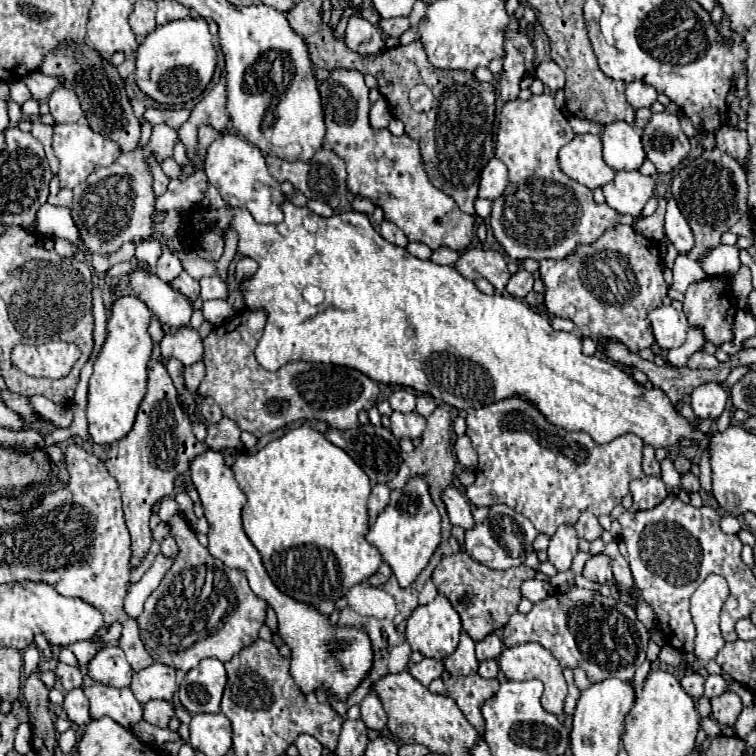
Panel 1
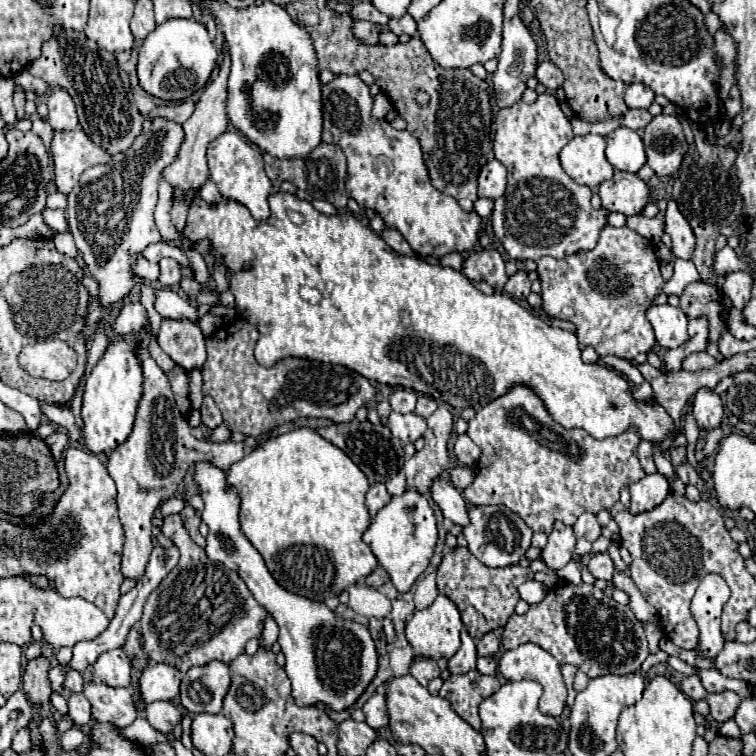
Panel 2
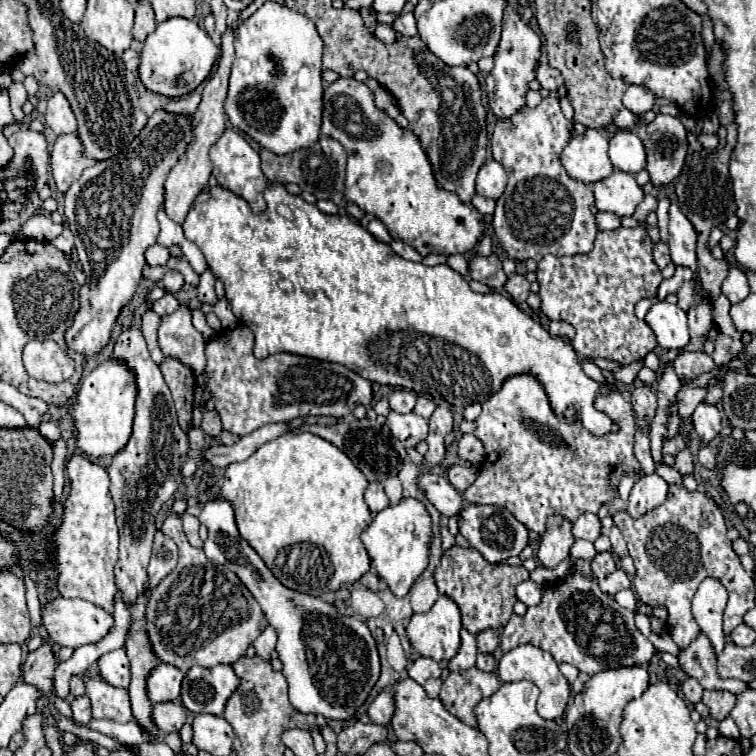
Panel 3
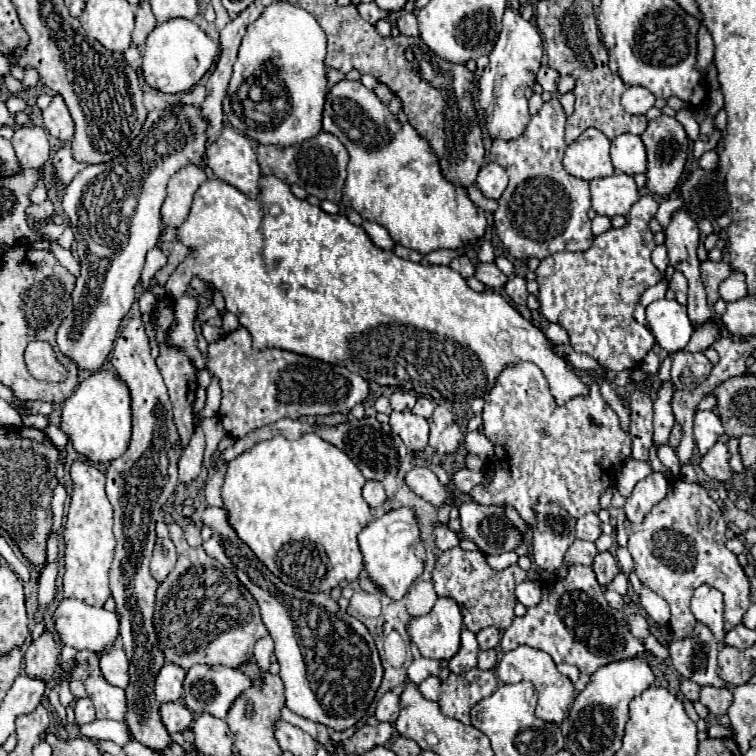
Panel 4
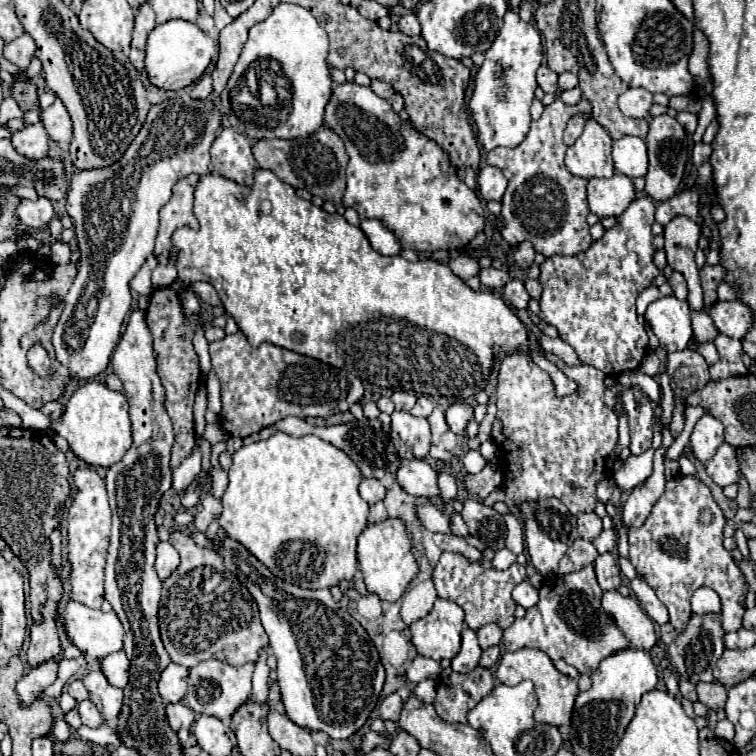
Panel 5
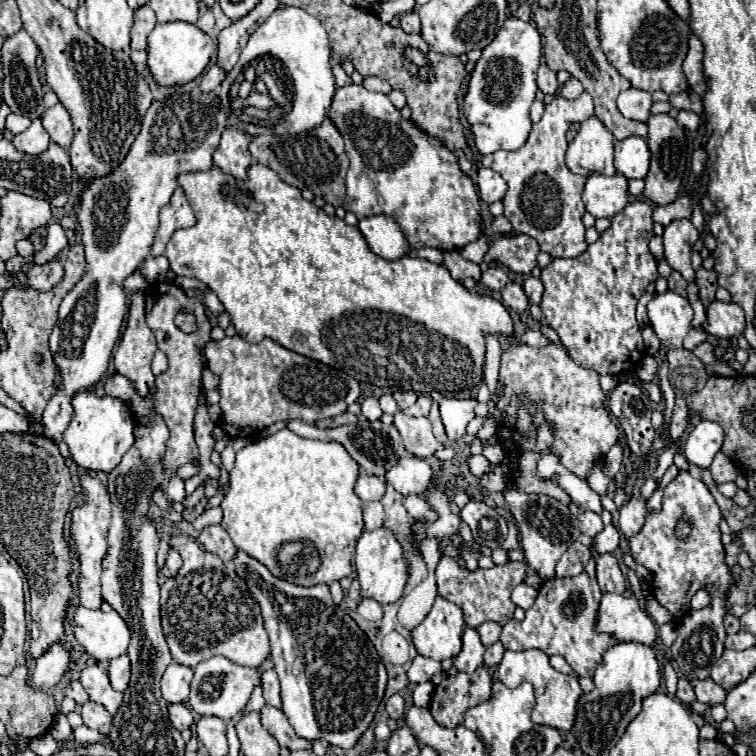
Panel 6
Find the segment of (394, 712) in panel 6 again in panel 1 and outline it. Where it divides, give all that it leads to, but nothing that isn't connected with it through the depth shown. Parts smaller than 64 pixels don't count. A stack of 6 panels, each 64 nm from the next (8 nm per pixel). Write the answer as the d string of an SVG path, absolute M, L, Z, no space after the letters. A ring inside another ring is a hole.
M370 692L362 704L360 704L360 718L370 730L382 730L386 728L386 712L382 708L382 702L378 700L376 692Z

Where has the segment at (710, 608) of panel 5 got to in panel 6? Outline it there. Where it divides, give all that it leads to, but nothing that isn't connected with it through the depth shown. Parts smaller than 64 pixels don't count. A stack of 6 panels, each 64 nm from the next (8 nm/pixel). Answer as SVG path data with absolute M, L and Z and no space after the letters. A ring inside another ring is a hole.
M698 590L698 592L692 596L692 608L694 608L694 610L706 608L710 602L712 602L712 594L706 592L706 590Z

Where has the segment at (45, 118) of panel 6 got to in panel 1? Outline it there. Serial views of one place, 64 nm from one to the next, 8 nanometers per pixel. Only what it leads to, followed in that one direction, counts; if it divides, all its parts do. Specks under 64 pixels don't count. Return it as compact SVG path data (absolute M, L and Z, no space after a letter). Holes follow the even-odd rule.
M58 86L50 100L50 112L52 116L56 116L56 122L58 124L64 124L64 122L78 122L82 118L82 108L80 108L80 100L76 96L74 90L70 88L64 88L64 86Z

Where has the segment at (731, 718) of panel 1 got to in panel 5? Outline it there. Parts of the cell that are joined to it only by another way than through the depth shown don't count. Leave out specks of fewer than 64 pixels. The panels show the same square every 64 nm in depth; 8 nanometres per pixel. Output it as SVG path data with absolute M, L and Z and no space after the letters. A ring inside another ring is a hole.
M718 682L698 684L696 690L698 690L698 700L702 704L706 704L710 710L724 710L728 692L726 692L726 688L722 684L718 684Z

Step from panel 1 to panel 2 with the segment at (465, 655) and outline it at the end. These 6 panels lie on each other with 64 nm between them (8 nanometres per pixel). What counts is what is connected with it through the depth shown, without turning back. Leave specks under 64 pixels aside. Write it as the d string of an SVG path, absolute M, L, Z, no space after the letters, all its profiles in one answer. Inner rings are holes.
M462 630L462 646L460 650L448 660L450 674L466 674L476 668L476 646L474 640L466 630Z

